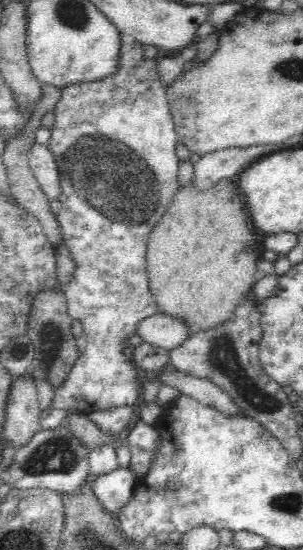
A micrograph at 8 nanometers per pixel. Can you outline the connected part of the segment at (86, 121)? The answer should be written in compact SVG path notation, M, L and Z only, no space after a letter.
M127 34L120 35L117 72L101 80L59 88L60 97L54 106L52 129L42 134L42 141L56 159L59 170L60 200L63 203L59 214L64 238L62 248L75 262L72 280L65 285L68 313L73 320L82 323L83 331L76 338L79 356L61 386L54 389L50 409L87 414L134 405L141 393L142 374L123 353L129 347L125 338L135 334L137 322L157 313L157 303L149 292L145 269L148 240L123 240L123 234L125 238L147 238L167 214L173 196L180 189L177 178L179 160L175 155L177 137L165 88L158 75L158 59L157 56L145 57L143 45Z

